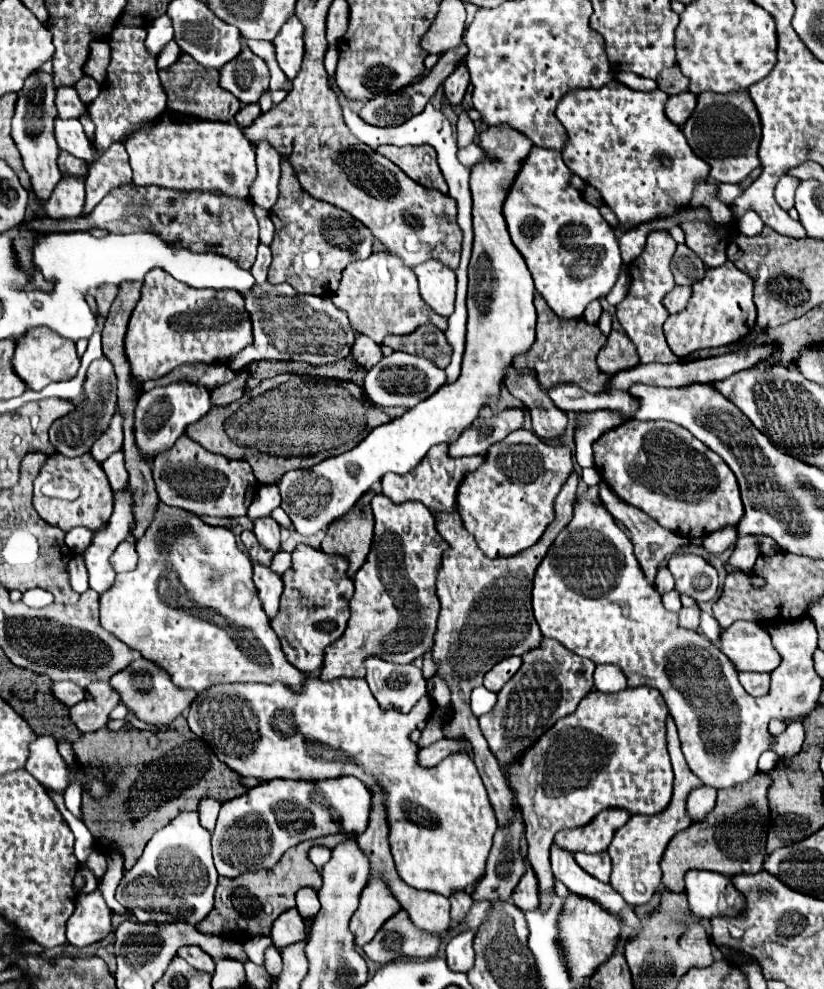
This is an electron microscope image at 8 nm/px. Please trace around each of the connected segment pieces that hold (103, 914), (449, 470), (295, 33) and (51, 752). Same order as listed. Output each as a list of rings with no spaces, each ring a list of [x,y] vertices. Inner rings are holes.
[[[101,894],[77,898],[75,912],[67,922],[67,942],[81,948],[103,940],[111,932],[111,914]]]
[[[437,444],[425,454],[425,460],[421,460],[421,464],[417,464],[417,468],[413,472],[405,474],[405,476],[397,476],[397,474],[383,476],[383,480],[381,480],[383,482],[383,494],[397,504],[407,502],[407,500],[419,500],[431,512],[455,512],[455,508],[457,508],[455,494],[457,494],[461,480],[465,478],[465,472],[477,470],[483,460],[485,460],[485,456],[449,458],[447,444]]]
[[[291,16],[281,26],[273,44],[281,70],[287,74],[289,80],[293,80],[301,70],[301,60],[303,60],[303,24],[299,22],[297,16]]]
[[[37,736],[31,742],[31,754],[25,764],[25,770],[37,778],[43,786],[63,794],[67,788],[67,764],[57,752],[57,742],[53,736]]]

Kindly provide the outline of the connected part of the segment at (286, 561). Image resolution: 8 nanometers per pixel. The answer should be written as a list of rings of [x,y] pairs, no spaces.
[[[279,552],[272,559],[270,568],[273,572],[282,575],[291,565],[291,554],[288,552]]]

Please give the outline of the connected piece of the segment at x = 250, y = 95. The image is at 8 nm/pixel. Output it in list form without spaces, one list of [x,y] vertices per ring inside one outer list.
[[[243,48],[235,60],[225,64],[219,76],[221,88],[227,88],[243,104],[257,104],[261,94],[269,90],[269,68],[249,48]]]

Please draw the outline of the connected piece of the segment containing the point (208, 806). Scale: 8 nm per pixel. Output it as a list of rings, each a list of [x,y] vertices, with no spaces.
[[[205,798],[201,804],[199,804],[199,818],[201,818],[201,824],[203,828],[207,828],[209,832],[215,828],[215,820],[217,820],[217,814],[219,814],[219,808],[221,804],[215,802],[213,798]]]

